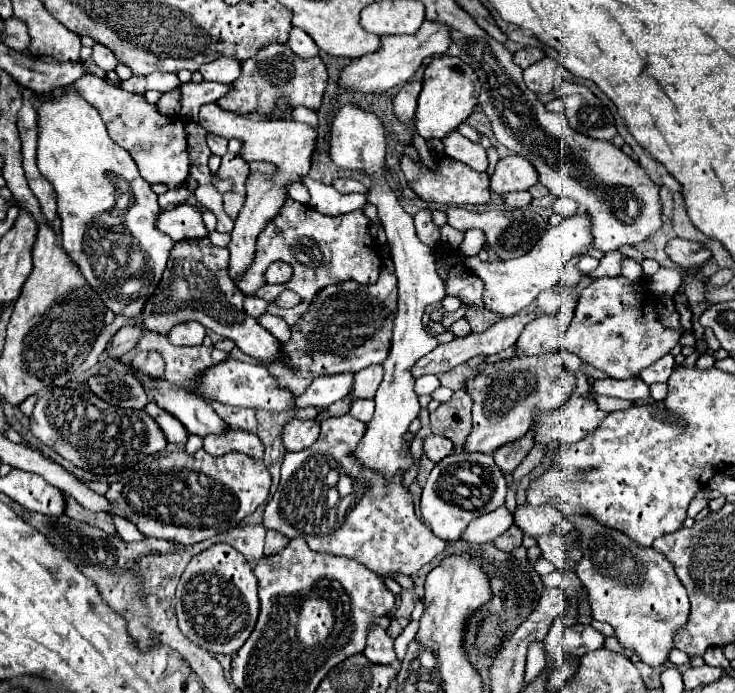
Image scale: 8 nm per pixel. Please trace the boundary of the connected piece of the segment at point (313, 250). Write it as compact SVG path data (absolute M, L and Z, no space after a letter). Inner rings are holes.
M288 199L284 211L280 211L280 215L272 219L272 223L268 223L268 227L260 233L260 239L256 241L256 255L252 267L248 267L248 271L240 279L234 279L234 283L236 287L240 287L240 291L256 291L260 287L252 295L264 299L268 303L268 313L282 317L292 327L304 315L304 311L308 309L310 301L318 291L342 281L372 285L378 281L380 267L382 267L382 259L374 245L374 237L370 233L370 221L362 209L338 217L328 217L318 213L310 205L302 205ZM274 261L284 261L290 267L294 267L294 275L288 283L264 285L264 273L268 265ZM284 289L298 293L302 297L302 303L294 309L278 309L274 305L274 299L278 295L274 293L282 293Z

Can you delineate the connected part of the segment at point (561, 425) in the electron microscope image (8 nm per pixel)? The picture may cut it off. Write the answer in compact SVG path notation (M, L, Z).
M568 399L560 409L536 417L536 441L544 443L544 447L552 439L560 443L576 443L598 427L604 413L606 411L600 411L592 399Z

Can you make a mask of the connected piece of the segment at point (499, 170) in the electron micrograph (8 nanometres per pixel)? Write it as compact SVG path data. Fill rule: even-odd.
M520 155L500 159L490 177L490 189L500 197L512 191L528 191L536 183L538 183L536 169Z

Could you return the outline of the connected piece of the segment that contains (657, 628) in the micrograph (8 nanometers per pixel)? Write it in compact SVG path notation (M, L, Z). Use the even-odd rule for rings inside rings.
M572 519L572 523L582 533L584 555L576 567L576 575L580 577L584 589L588 591L592 617L596 621L612 625L620 645L632 649L646 665L664 669L670 663L670 651L674 649L674 639L686 627L690 615L690 601L686 589L676 577L672 563L668 563L668 559L664 559L664 555L660 555L652 547L640 547L638 543L632 543L632 539L628 539L626 535L620 535L620 531L600 527L600 523L592 523L590 519Z

